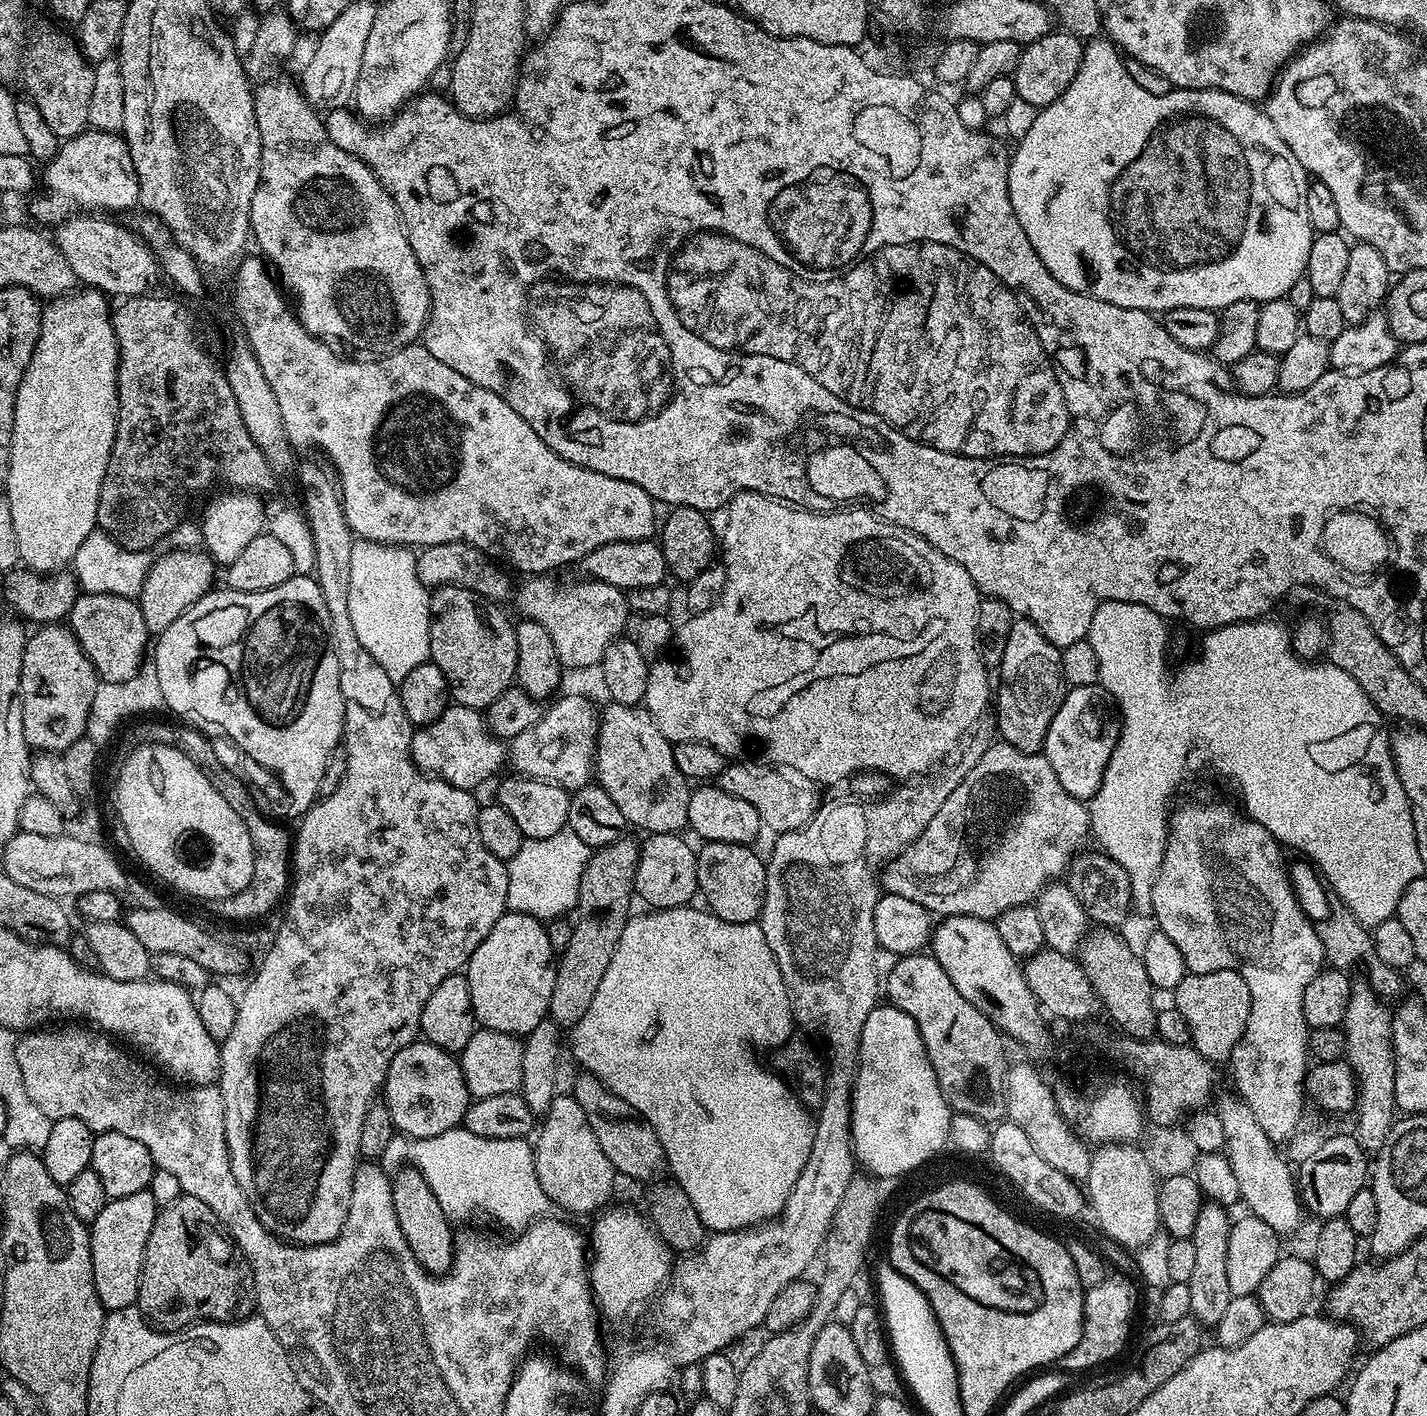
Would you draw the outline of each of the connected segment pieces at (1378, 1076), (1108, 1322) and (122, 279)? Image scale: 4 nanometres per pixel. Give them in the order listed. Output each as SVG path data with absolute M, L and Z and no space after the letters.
M1364 982L1352 985L1350 1006L1346 1006L1344 1033L1344 1059L1356 1075L1356 1140L1364 1151L1375 1154L1386 1142L1398 1109L1394 1102L1394 1046L1390 1038L1392 1013L1389 1005Z
M1108 1274L1098 1286L1084 1293L1084 1329L1078 1346L1070 1350L1058 1361L1061 1372L1078 1374L1087 1368L1096 1368L1107 1360L1112 1360L1128 1344L1132 1332L1132 1319L1136 1316L1136 1284L1128 1276Z
M73 214L67 220L60 221L54 228L56 245L66 254L66 262L70 262L70 270L74 270L77 281L81 285L96 288L109 298L127 298L142 296L158 277L156 256L148 249L148 245L140 239L135 231L123 228L112 220L103 220L100 214Z

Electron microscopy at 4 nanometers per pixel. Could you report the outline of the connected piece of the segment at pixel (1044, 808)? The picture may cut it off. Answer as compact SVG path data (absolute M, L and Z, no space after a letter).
M992 742L989 743L988 749L980 755L976 765L968 769L966 778L954 790L954 794L950 794L950 798L946 798L946 802L942 802L942 810L938 810L938 814L934 814L934 819L930 821L928 829L913 844L903 848L893 860L884 865L880 874L880 883L884 892L898 894L902 898L910 898L910 902L918 902L918 906L922 906L936 918L973 916L979 920L995 921L997 916L1001 916L1014 906L1032 904L1037 894L1046 885L1059 881L1071 869L1072 861L1089 847L1091 831L1092 819L1088 813L1088 804L1074 798L1062 788L1062 782L1058 782L1058 774L1054 774L1050 762L1045 756L1026 754L1009 744Z

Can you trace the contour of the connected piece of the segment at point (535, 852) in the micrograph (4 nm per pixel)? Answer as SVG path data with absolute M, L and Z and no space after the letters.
M571 830L550 834L550 838L525 839L518 854L507 861L508 908L536 916L545 922L571 913L576 907L578 886L582 882L582 872L586 870L589 855L586 842L582 842L582 838Z

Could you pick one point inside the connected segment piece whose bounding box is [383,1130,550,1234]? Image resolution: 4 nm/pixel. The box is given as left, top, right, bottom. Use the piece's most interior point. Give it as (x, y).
(471, 1176)

